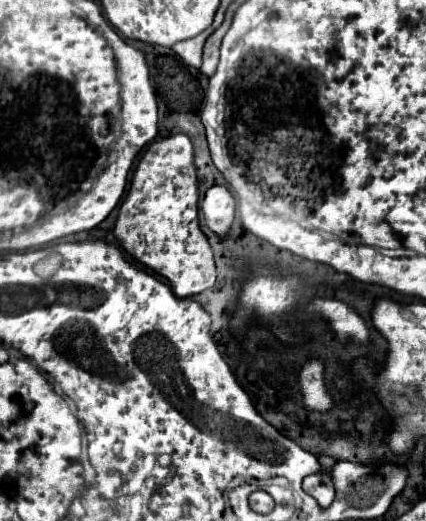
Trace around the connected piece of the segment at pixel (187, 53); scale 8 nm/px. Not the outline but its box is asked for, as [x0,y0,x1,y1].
[172,29,212,67]

